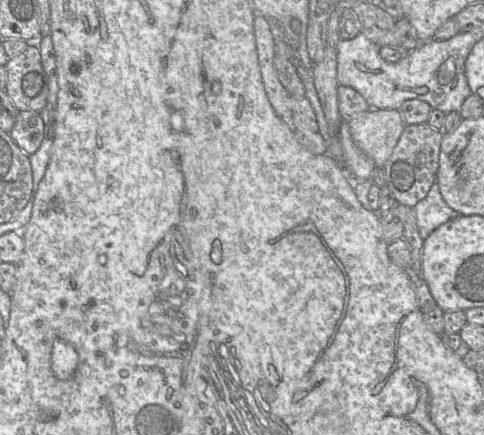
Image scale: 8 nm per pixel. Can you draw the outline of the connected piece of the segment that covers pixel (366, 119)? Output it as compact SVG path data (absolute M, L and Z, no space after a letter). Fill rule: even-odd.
M369 109L354 117L343 117L343 120L348 122L355 145L374 161L376 167L383 167L390 158L406 125L399 109Z

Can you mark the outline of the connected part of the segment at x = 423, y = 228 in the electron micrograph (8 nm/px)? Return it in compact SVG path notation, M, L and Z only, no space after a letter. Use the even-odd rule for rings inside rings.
M435 181L427 196L413 207L419 234L425 240L436 228L460 214L443 199L439 185Z

